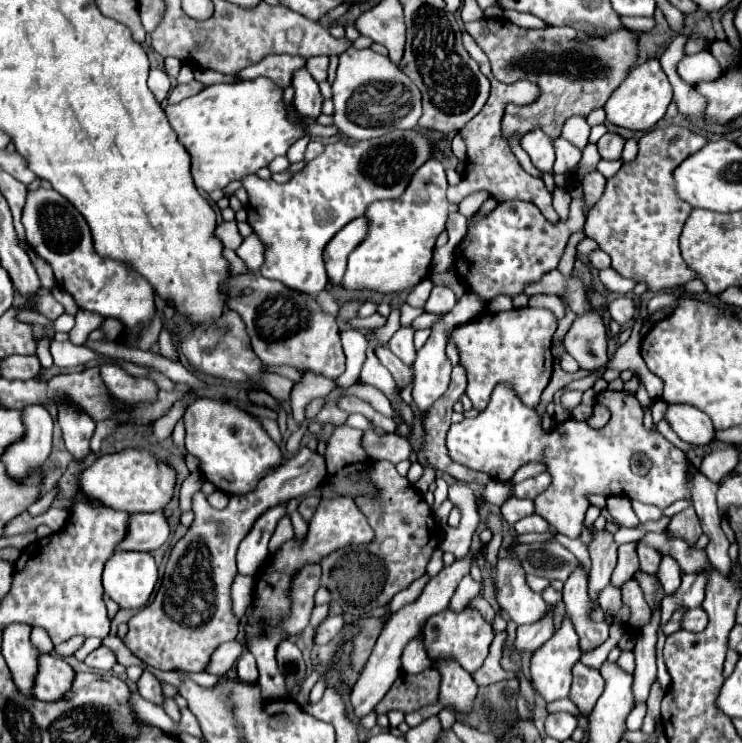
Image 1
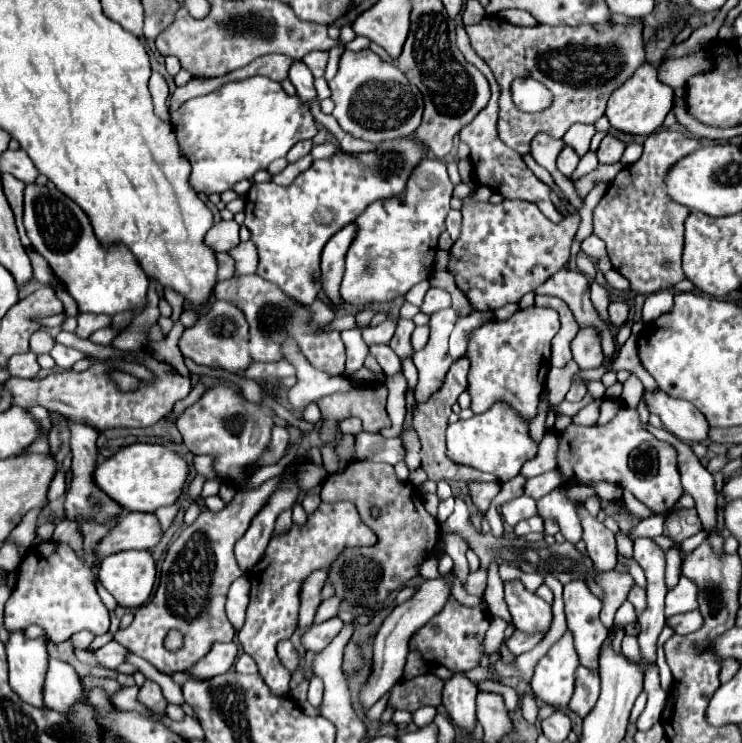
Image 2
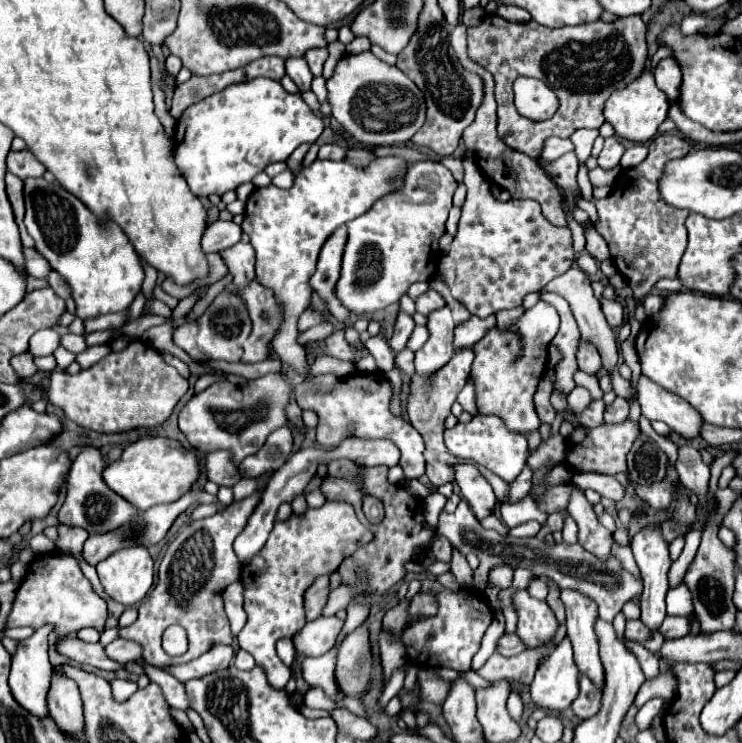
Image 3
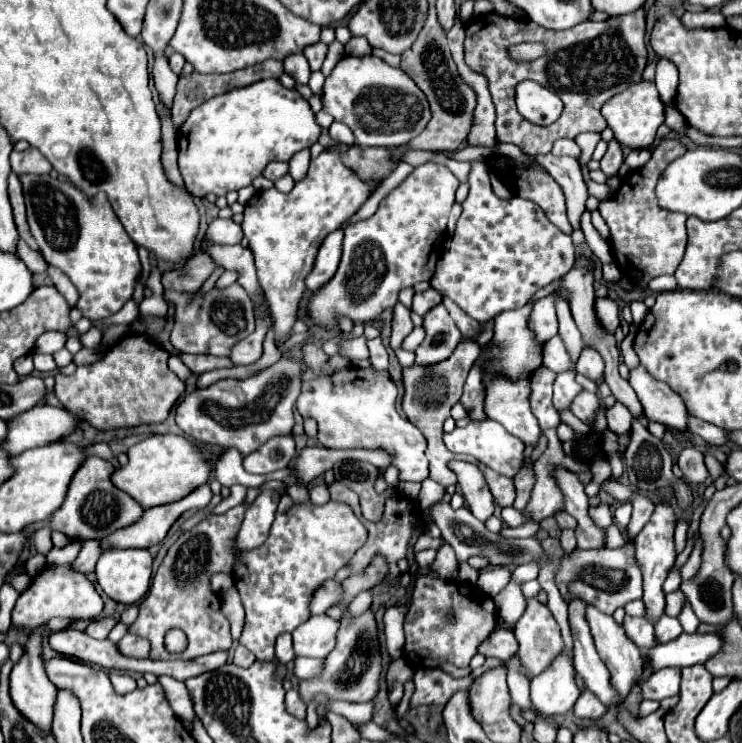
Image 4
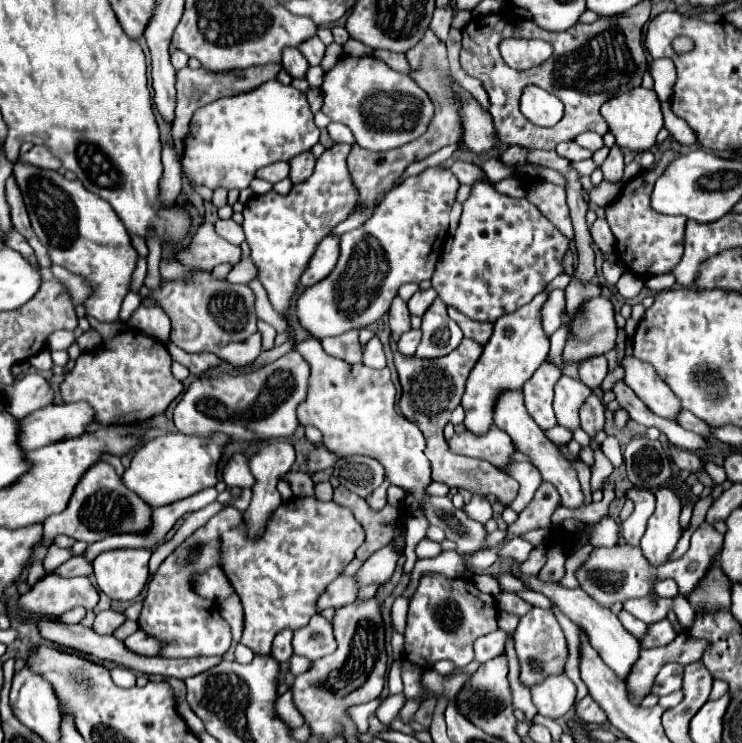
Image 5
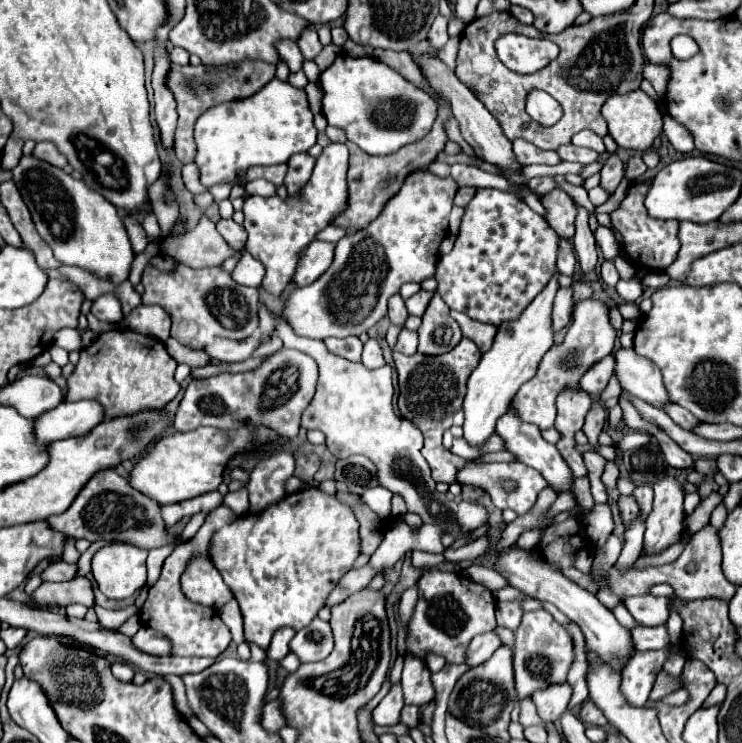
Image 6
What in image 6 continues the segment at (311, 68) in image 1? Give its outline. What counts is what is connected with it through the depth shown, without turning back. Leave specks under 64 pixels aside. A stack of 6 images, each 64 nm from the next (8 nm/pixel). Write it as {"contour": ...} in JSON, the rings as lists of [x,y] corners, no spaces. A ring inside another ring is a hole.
{"contour":[[[306,26],[304,32],[298,36],[298,48],[306,60],[314,60],[314,56],[322,50],[322,44],[318,40],[318,34],[312,26]]]}

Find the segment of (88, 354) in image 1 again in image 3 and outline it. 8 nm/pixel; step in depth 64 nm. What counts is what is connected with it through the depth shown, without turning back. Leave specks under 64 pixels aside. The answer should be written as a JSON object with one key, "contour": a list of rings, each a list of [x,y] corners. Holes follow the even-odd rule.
{"contour":[[[58,348],[56,352],[54,352],[54,358],[56,358],[56,362],[58,362],[58,368],[62,368],[62,370],[66,370],[68,366],[70,366],[70,362],[74,362],[74,354],[72,352],[68,352],[66,348]]]}

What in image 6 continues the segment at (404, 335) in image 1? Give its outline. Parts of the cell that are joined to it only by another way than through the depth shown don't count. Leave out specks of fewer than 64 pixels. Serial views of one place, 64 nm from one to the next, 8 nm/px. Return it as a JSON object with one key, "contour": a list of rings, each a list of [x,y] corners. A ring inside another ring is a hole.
{"contour":[[[394,294],[394,296],[388,300],[388,316],[390,316],[392,324],[404,326],[406,318],[408,318],[408,312],[406,312],[406,306],[404,306],[404,300],[402,300],[400,294]]]}

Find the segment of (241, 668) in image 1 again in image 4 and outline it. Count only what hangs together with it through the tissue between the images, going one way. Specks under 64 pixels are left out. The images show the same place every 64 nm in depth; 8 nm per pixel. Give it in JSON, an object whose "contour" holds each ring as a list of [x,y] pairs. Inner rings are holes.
{"contour":[[[238,646],[238,648],[234,650],[234,658],[232,658],[232,662],[234,662],[236,666],[248,668],[248,666],[252,666],[252,662],[254,662],[254,660],[256,660],[256,658],[254,658],[254,654],[252,654],[248,648]]]}

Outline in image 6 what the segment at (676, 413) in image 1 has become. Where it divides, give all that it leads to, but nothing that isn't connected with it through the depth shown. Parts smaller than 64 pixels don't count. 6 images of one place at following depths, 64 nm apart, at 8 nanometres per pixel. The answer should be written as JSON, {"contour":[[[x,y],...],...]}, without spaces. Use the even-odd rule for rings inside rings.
{"contour":[[[618,348],[614,352],[614,360],[614,374],[622,390],[646,400],[656,408],[662,408],[664,402],[668,402],[668,392],[664,390],[662,374],[654,362],[638,356],[632,348]]]}

